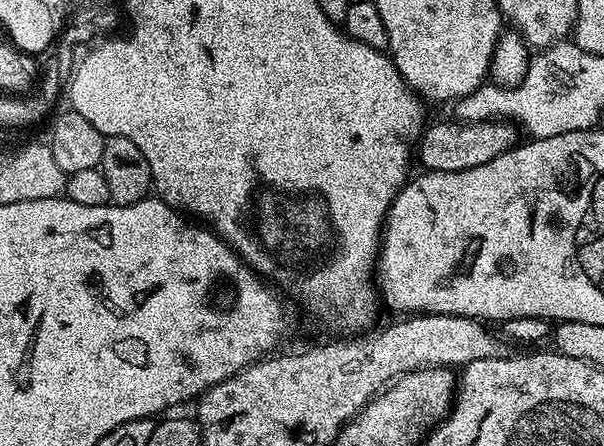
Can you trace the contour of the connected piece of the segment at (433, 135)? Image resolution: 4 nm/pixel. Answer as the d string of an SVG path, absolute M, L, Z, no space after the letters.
M506 120L490 122L435 122L420 134L417 143L417 162L424 171L461 172L465 168L477 168L477 164L489 164L497 156L509 152L520 141L521 134Z

